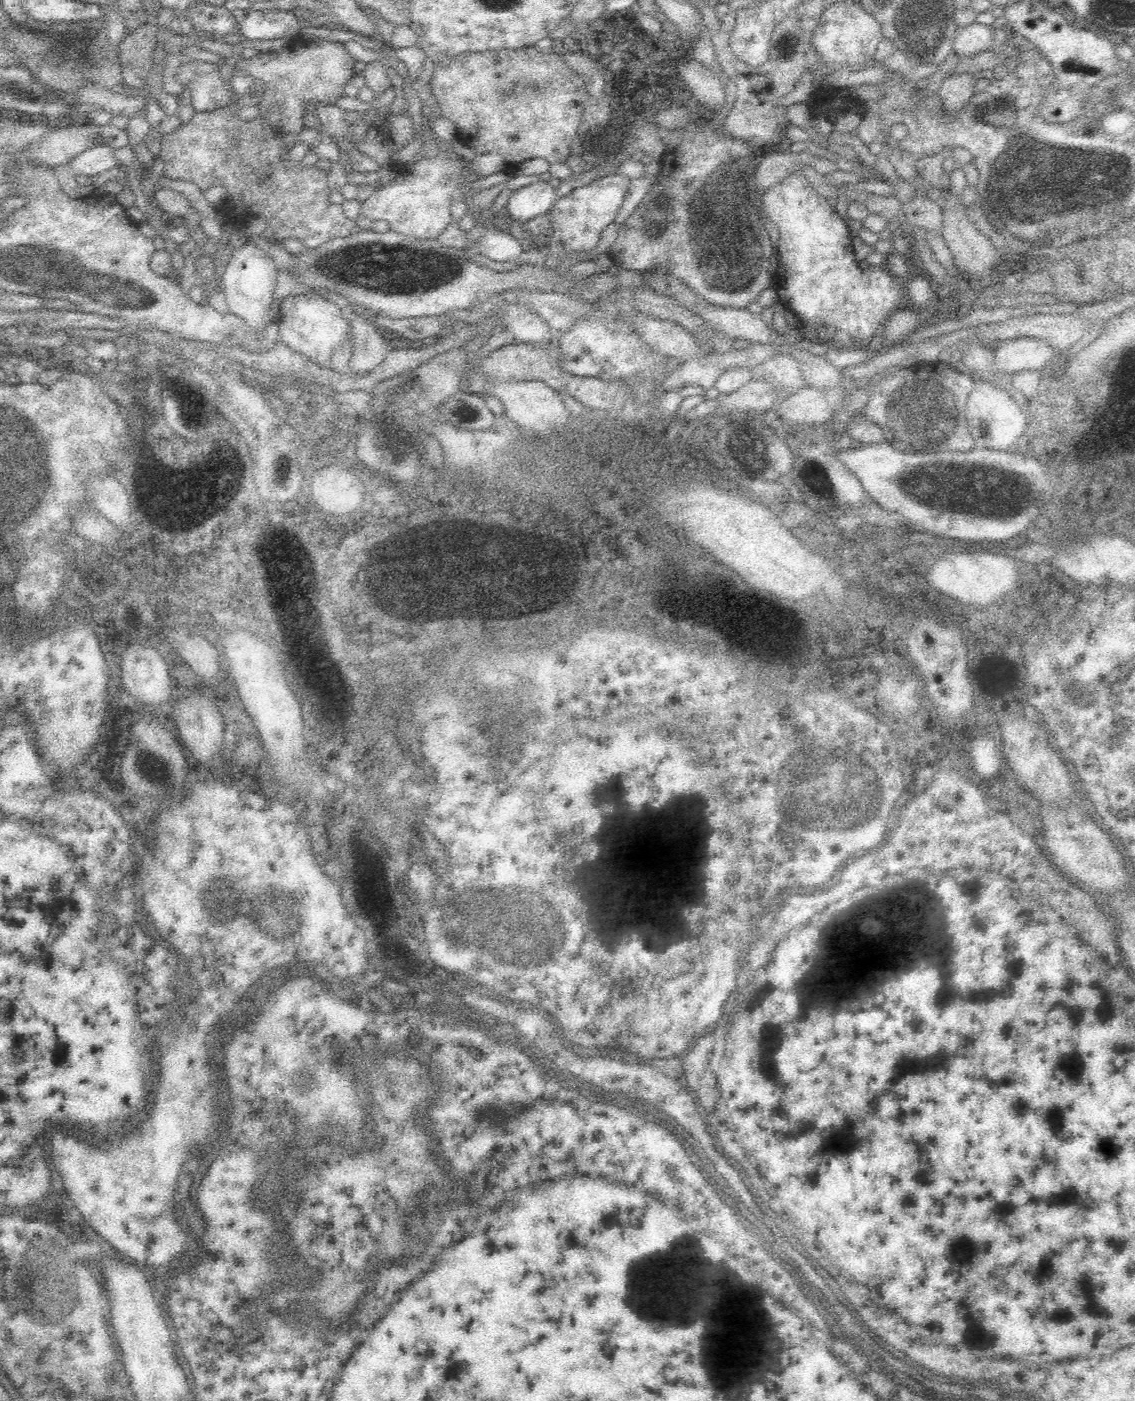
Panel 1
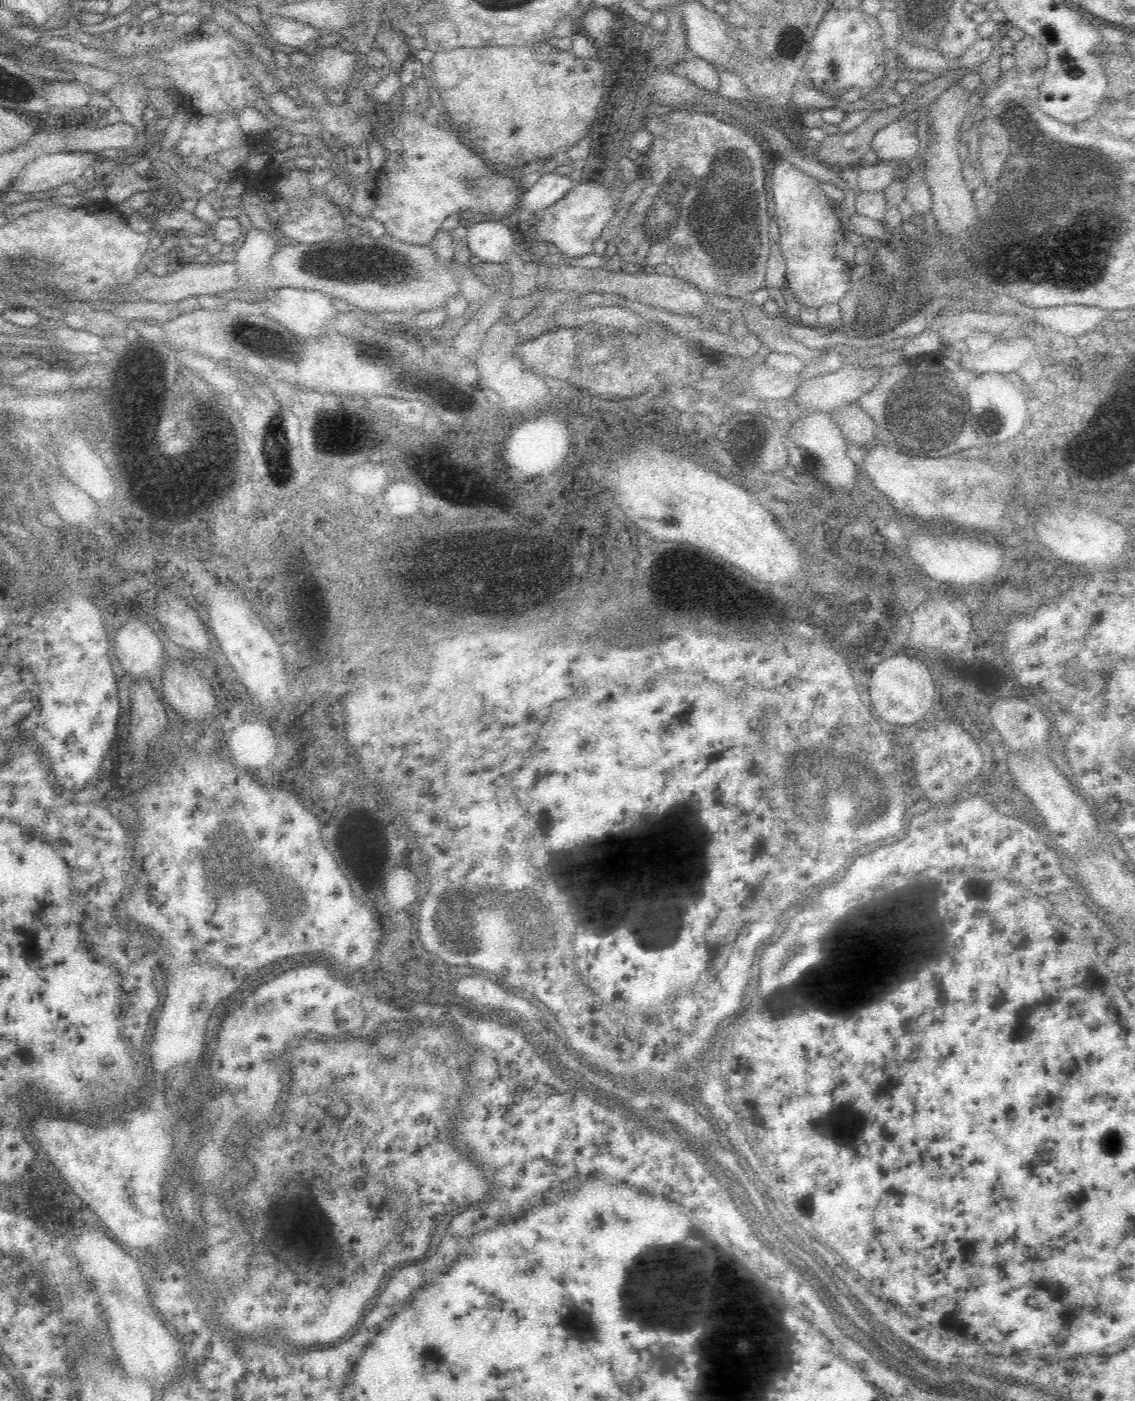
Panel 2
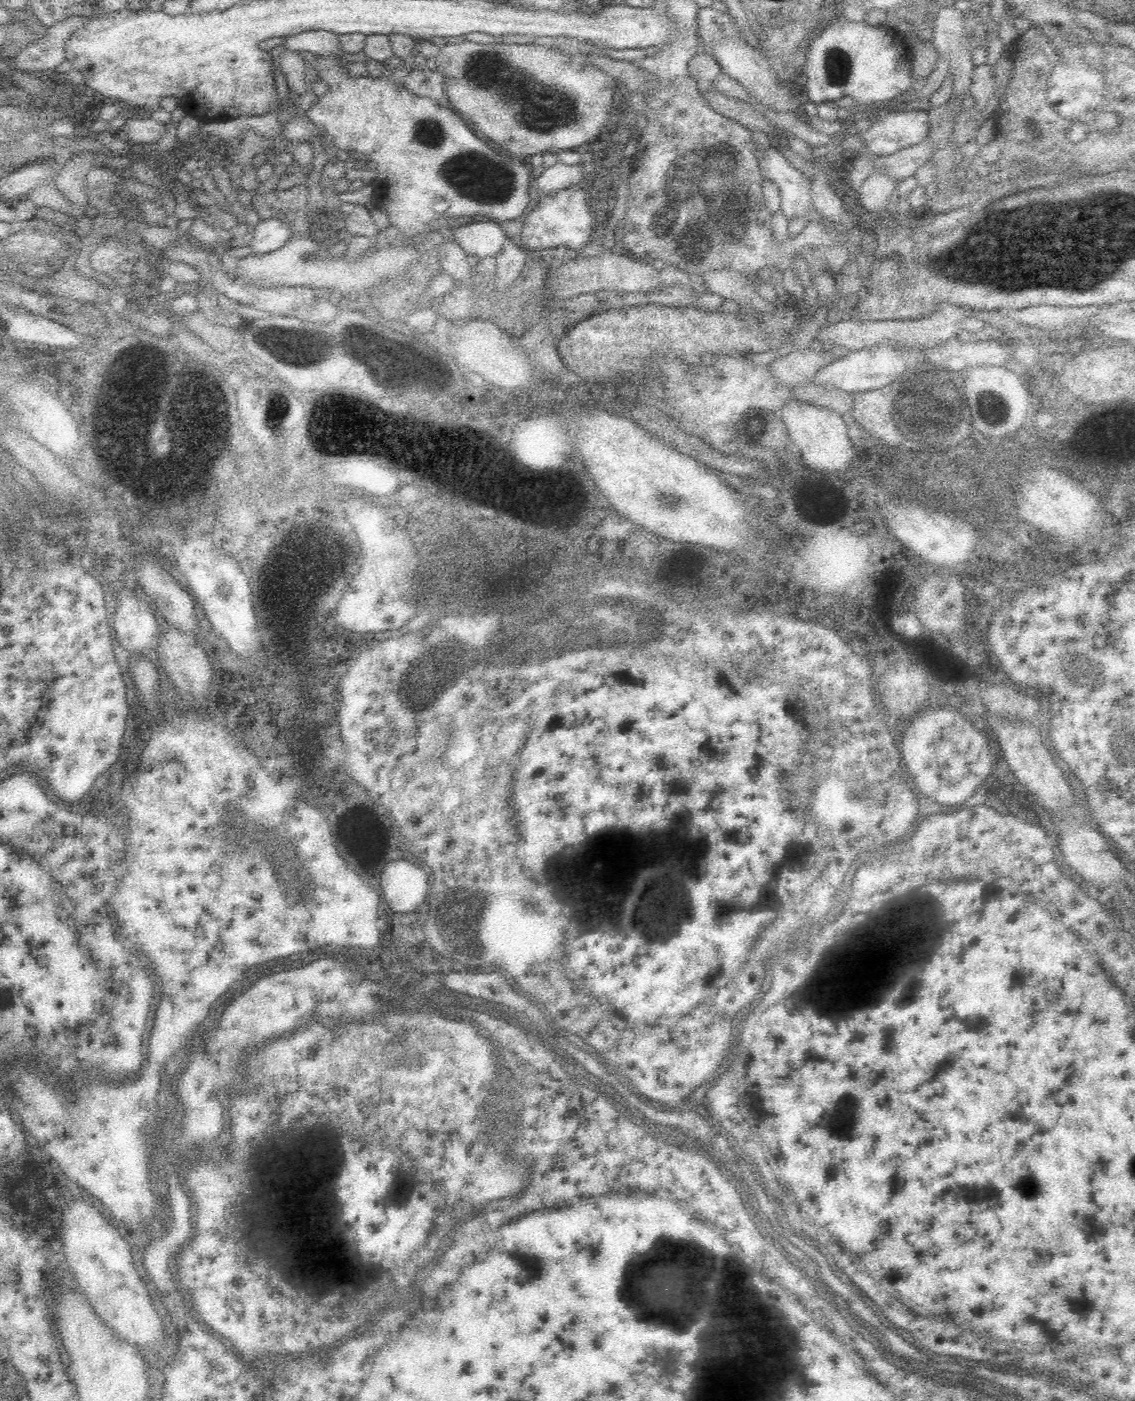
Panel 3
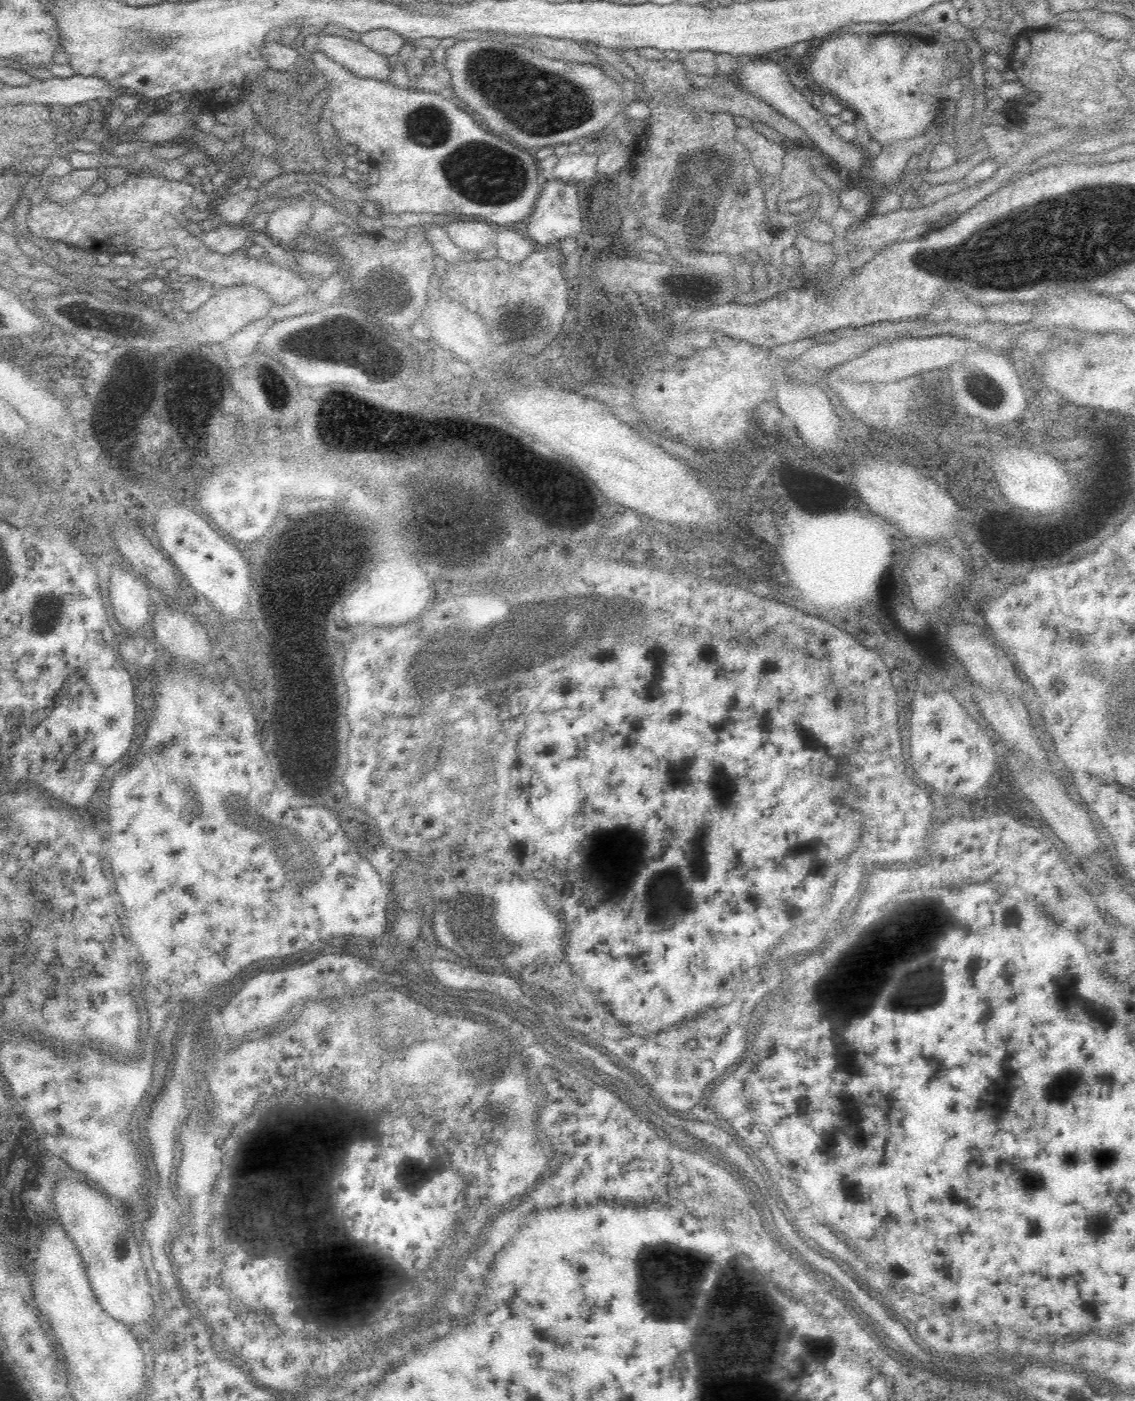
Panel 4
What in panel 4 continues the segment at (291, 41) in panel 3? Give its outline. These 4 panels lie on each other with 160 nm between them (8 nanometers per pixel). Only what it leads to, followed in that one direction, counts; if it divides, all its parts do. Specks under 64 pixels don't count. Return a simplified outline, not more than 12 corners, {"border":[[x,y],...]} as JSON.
{"border":[[318,34],[314,47],[360,78],[387,80],[384,53],[341,35]]}

